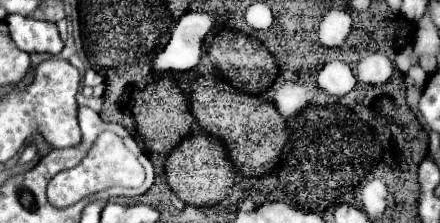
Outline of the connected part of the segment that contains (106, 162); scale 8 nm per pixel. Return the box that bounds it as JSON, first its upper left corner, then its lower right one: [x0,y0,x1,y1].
[48,131,144,207]

